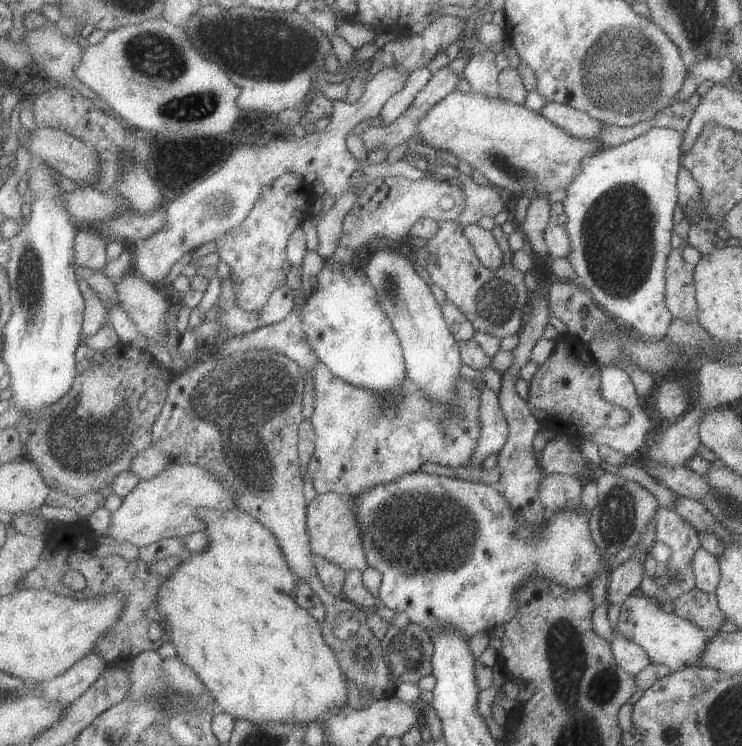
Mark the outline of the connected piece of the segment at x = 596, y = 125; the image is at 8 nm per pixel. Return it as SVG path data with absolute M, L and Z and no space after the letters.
M547 101L540 108L540 114L550 119L550 122L556 124L558 128L562 128L568 134L578 136L582 140L599 138L600 130L604 128L605 124L584 111L554 101Z

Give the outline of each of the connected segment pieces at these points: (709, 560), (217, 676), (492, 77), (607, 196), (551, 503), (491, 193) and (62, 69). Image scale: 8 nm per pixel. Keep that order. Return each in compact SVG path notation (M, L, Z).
M700 546L692 558L692 572L698 589L706 594L715 594L721 577L720 564L716 556Z
M240 507L234 508L234 510L200 508L198 516L208 524L208 532L210 532L210 540L212 540L210 548L206 552L194 553L190 560L184 559L182 566L172 574L170 580L166 580L166 584L160 590L160 612L166 616L165 623L173 635L177 653L182 657L182 660L185 660L196 670L204 684L218 698L223 712L233 714L237 718L250 720L250 722L256 722L256 724L268 724L268 722L296 722L298 724L300 722L300 724L310 726L314 722L321 722L324 726L328 718L334 715L333 713L341 712L348 706L348 702L350 702L349 676L342 668L334 648L326 642L327 638L323 635L324 624L314 618L306 608L302 608L298 604L298 600L294 598L294 590L300 586L300 582L303 580L292 570L292 566L280 546L278 535L249 512L242 511Z
M488 48L483 53L474 55L464 70L466 79L472 84L472 90L486 94L490 98L501 98L500 78L502 72L496 64L496 52Z
M654 127L626 144L617 147L600 146L600 150L582 160L578 178L566 189L563 200L570 236L569 260L577 274L577 284L590 290L594 302L614 318L622 320L634 332L648 338L667 336L672 313L666 306L666 264L672 246L674 210L678 206L676 178L681 168L680 146L684 130Z
M545 473L538 492L548 513L560 510L578 510L581 501L582 484L577 476Z
M464 176L464 182L466 182L468 208L457 220L462 226L467 227L480 222L484 216L494 217L507 211L506 194L500 188L482 186L472 176Z
M46 19L45 25L42 24L42 26L38 26L36 29L27 29L24 33L26 42L28 42L30 50L32 50L35 62L42 67L42 70L44 70L50 78L59 81L67 87L79 90L82 94L85 94L88 98L94 100L96 106L102 107L102 110L105 110L108 114L114 116L114 118L121 120L125 127L128 127L129 129L132 128L130 122L128 122L124 116L121 116L120 113L116 112L116 110L104 100L103 96L94 92L90 86L84 84L84 82L78 78L76 70L78 70L78 66L80 66L82 60L84 60L85 49L74 36L68 36L62 32L63 30L57 23L58 22Z

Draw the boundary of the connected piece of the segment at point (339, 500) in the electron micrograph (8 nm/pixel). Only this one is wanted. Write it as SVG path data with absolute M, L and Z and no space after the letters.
M328 492L319 494L309 502L309 533L313 542L313 550L318 556L328 558L346 570L347 574L354 570L368 570L369 558L366 554L362 524L358 516L360 504L353 495Z

